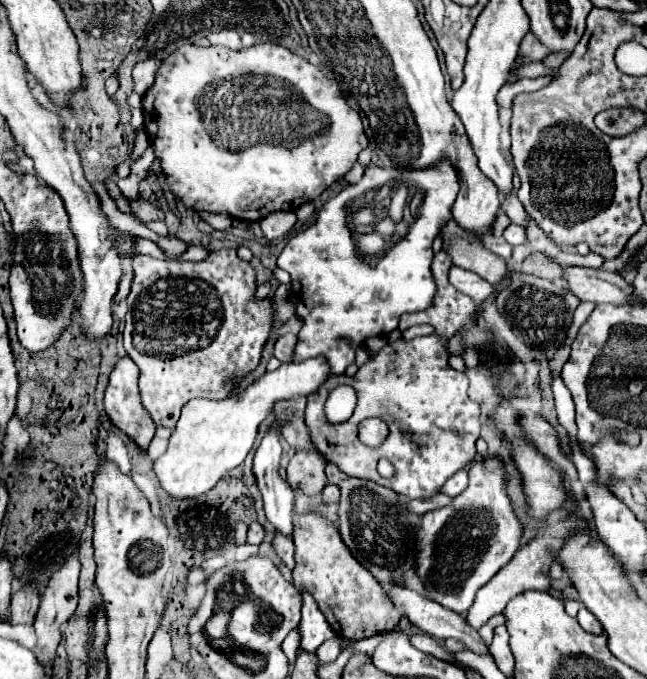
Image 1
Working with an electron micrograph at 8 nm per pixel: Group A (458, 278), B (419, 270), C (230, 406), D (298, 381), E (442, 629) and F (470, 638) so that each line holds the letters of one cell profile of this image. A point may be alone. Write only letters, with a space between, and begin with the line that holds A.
A
B
C D
E F

